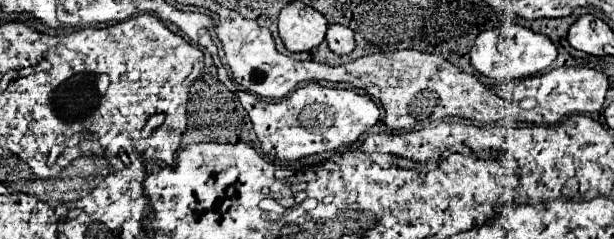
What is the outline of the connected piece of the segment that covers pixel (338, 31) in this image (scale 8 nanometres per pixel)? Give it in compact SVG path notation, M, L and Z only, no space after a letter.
M330 24L326 32L328 48L336 54L350 54L354 50L354 32L342 24Z

